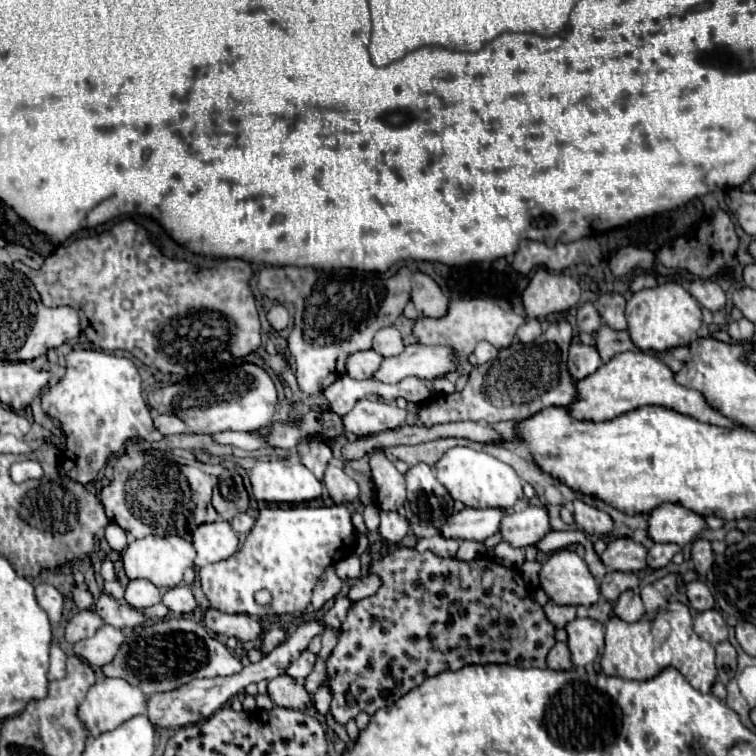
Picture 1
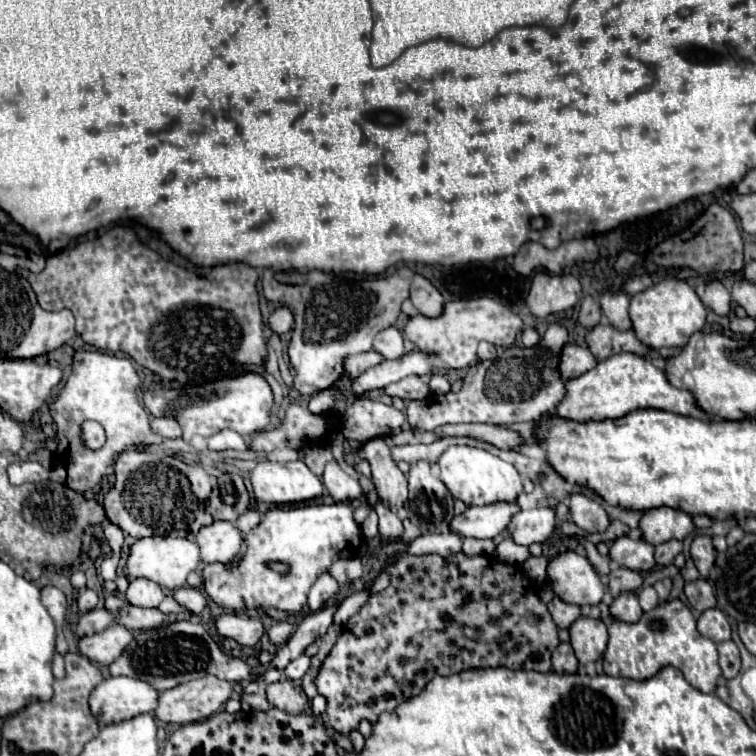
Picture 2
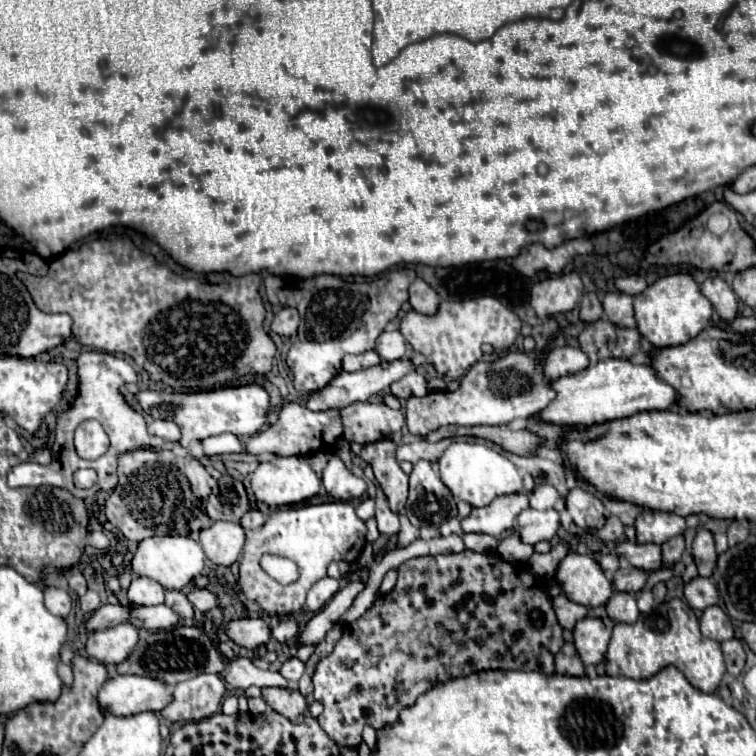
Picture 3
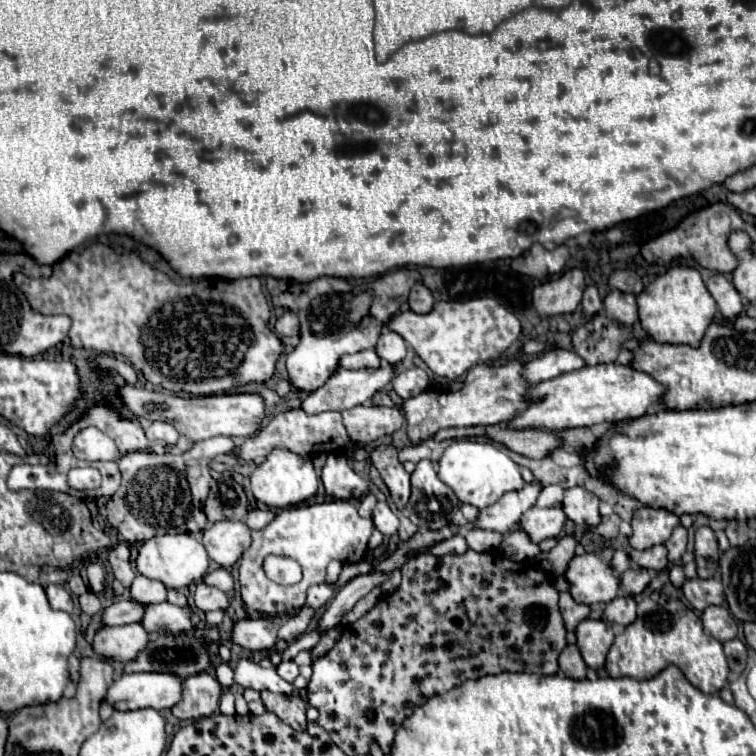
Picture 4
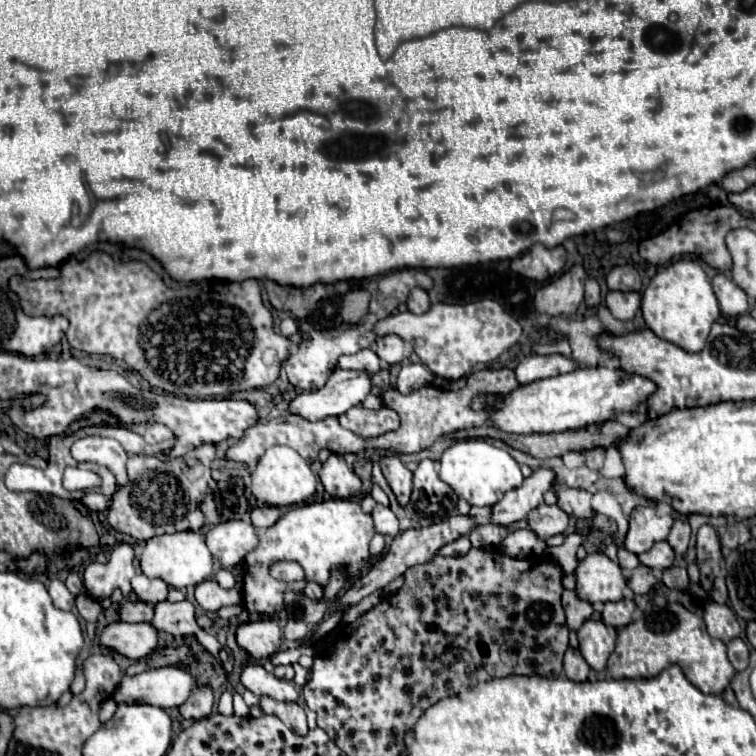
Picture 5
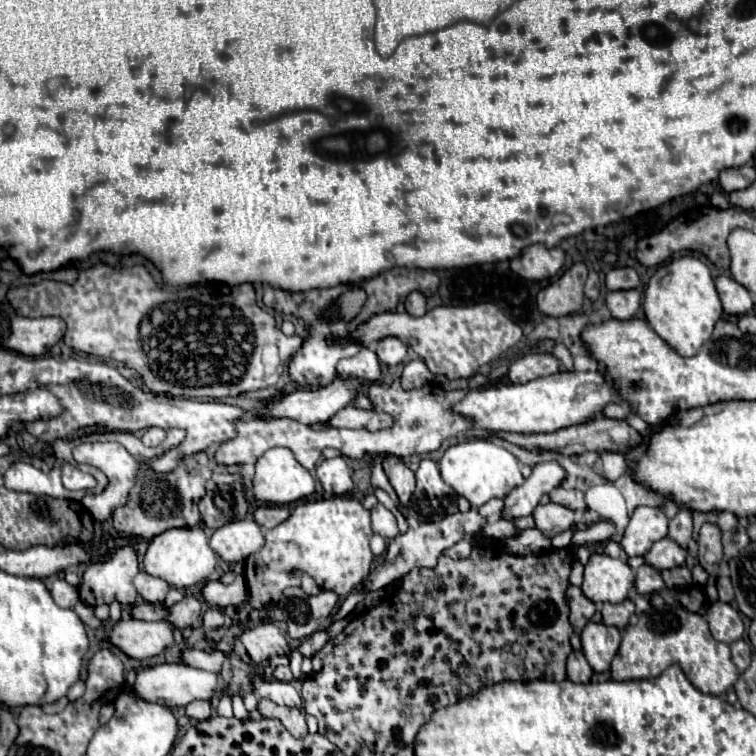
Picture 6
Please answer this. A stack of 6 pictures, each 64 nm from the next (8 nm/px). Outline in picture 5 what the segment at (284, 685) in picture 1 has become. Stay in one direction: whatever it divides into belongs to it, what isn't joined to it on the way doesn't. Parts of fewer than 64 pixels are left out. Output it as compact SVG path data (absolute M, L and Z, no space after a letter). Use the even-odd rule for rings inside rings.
M268 696L260 698L260 708L264 714L278 716L292 732L306 736L308 734L308 724L306 724L306 712L300 704L280 704Z

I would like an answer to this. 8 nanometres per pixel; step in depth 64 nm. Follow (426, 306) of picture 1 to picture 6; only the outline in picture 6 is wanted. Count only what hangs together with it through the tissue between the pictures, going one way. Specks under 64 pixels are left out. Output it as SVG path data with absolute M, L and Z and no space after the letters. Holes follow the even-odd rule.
M412 292L408 298L406 298L406 312L410 316L424 316L426 314L426 298L420 294L420 292Z

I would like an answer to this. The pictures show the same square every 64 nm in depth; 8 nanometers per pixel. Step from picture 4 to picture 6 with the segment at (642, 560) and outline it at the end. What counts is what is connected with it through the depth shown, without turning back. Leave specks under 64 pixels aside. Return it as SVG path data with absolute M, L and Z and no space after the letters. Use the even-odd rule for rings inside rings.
M662 538L650 548L650 552L646 554L646 562L658 570L666 570L682 566L686 562L686 556L688 552L684 546L680 546L672 538Z

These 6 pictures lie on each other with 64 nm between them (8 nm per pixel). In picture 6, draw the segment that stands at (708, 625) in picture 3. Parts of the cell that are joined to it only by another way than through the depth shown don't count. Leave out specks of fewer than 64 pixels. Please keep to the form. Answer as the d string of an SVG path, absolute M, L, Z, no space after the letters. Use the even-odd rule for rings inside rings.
M714 602L706 614L706 620L710 624L710 632L718 642L734 642L740 640L744 634L744 622L740 618L740 612L726 604L726 602Z

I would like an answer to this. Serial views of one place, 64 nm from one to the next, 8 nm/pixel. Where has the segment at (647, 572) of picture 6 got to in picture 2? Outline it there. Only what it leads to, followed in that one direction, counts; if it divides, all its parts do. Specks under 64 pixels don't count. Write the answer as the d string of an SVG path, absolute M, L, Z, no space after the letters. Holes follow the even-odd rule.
M618 566L608 574L608 592L612 596L618 596L620 592L636 592L642 586L642 576L636 570L630 570L626 566Z

